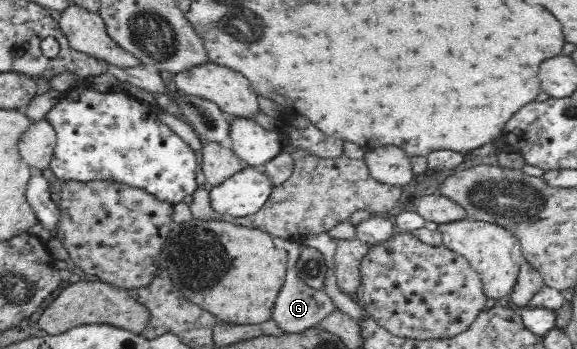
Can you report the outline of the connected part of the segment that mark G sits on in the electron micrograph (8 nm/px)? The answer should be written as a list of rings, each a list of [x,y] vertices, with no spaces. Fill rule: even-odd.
[[[295,241],[287,243],[289,245],[289,267],[287,267],[287,281],[275,301],[275,307],[273,307],[273,321],[279,326],[281,331],[290,333],[301,333],[310,327],[317,326],[317,324],[327,317],[333,310],[337,310],[337,307],[333,305],[331,299],[325,294],[323,290],[316,290],[301,280],[298,275],[296,263],[301,249],[295,245]]]

